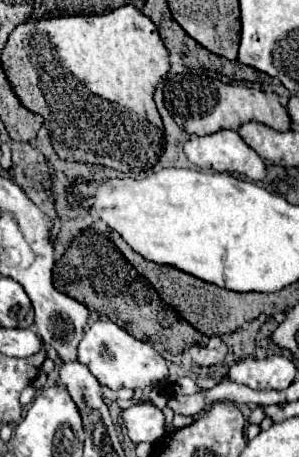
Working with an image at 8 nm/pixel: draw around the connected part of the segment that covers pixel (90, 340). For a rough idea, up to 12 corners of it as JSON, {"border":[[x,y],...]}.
{"border":[[97,320],[77,360],[113,390],[157,386],[151,402],[165,412],[167,366],[149,344],[111,320]]}

